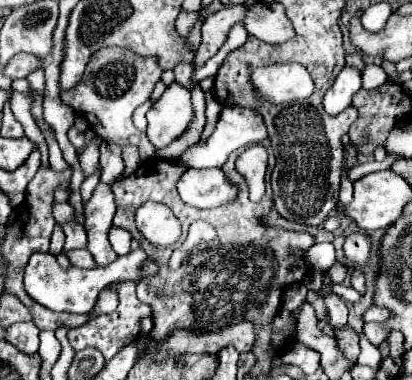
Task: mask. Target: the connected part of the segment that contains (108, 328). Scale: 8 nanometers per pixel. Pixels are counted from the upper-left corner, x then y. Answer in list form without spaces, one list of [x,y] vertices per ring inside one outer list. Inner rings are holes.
[[[119,282],[113,286],[113,290],[117,292],[117,298],[119,298],[119,306],[113,314],[91,316],[89,322],[85,322],[83,326],[71,329],[67,333],[69,343],[75,350],[83,350],[83,348],[93,346],[103,354],[105,362],[109,362],[119,350],[123,350],[129,342],[135,340],[135,336],[139,332],[139,320],[143,316],[151,314],[151,306],[139,302],[139,298],[135,296],[135,282]]]

